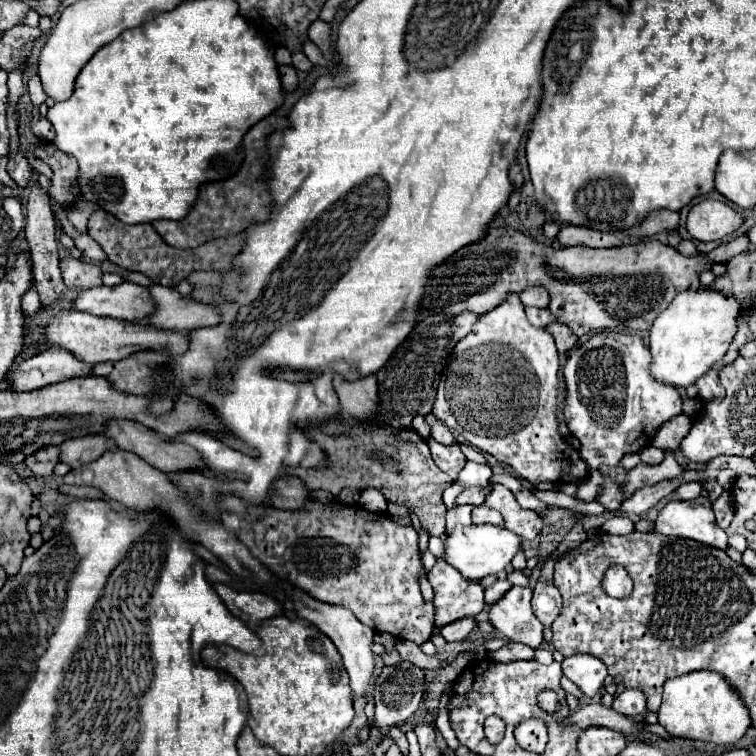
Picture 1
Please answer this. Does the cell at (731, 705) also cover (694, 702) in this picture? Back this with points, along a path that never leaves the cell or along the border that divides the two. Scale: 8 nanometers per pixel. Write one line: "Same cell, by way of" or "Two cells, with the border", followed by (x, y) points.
Same cell, by way of (715, 701)

